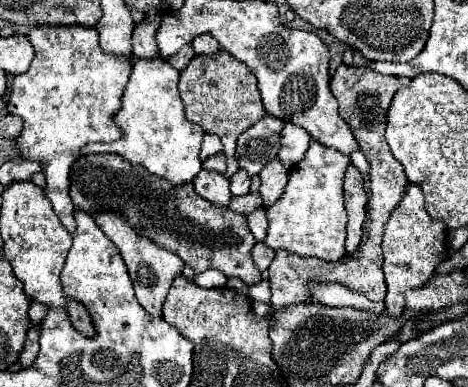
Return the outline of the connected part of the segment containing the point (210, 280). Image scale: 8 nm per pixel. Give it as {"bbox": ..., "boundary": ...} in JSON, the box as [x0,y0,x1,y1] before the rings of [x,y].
{"bbox":[195,271,227,289],"boundary":[[[205,271],[205,273],[195,275],[195,283],[199,287],[213,289],[213,287],[223,287],[227,283],[227,277],[223,273],[219,273],[219,271]]]}

